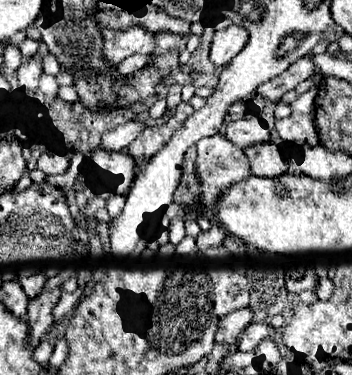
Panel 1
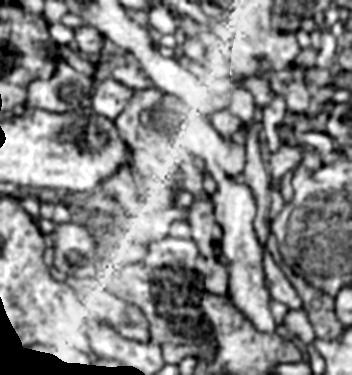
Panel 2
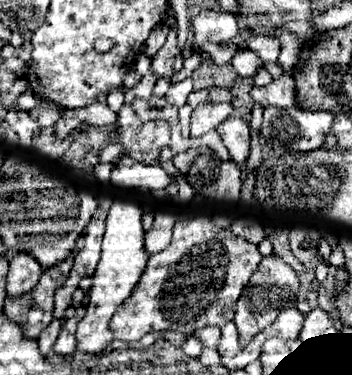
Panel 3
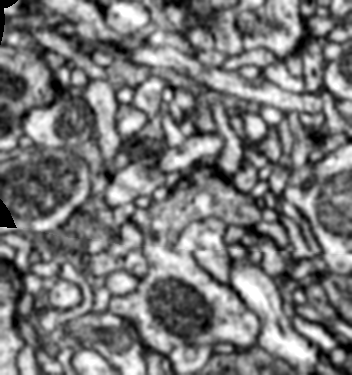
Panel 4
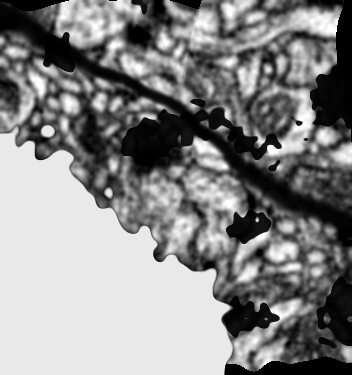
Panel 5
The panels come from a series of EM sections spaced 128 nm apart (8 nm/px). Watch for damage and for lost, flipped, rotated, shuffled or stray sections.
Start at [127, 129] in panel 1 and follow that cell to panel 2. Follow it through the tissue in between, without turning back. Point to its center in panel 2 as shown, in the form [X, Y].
[254, 175]

